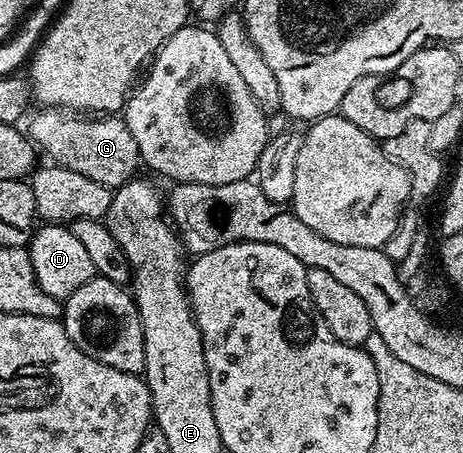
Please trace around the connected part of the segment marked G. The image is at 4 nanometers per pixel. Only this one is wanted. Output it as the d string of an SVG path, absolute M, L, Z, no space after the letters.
M42 108L30 122L28 137L39 151L47 154L49 161L56 166L63 166L72 172L80 172L80 176L88 176L88 180L96 180L96 184L117 188L125 182L131 182L139 173L140 159L136 140L132 140L132 132L128 132L125 121L118 116L83 116L61 108Z

